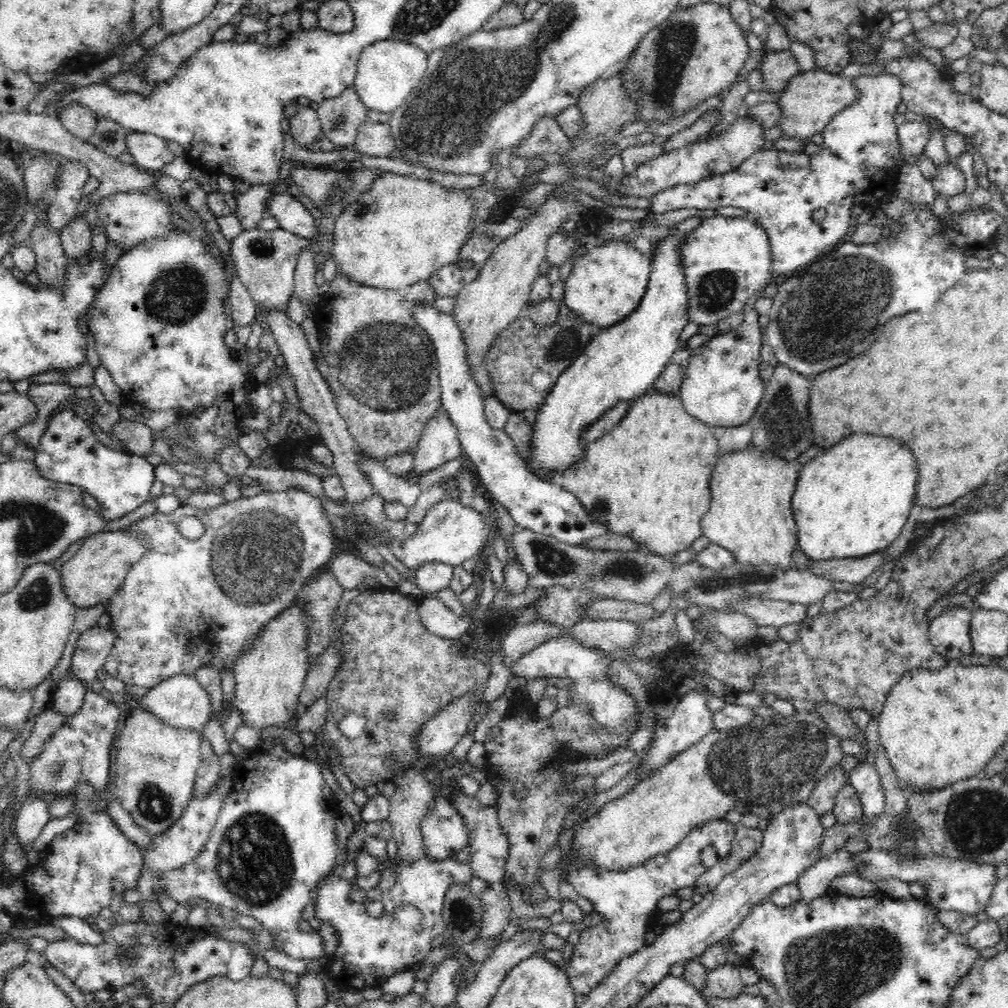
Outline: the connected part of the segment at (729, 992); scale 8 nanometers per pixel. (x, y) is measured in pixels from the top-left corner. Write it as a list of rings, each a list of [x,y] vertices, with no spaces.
[[[731,963],[707,972],[709,996],[718,998],[737,997],[743,993],[744,984],[740,978],[740,967]]]

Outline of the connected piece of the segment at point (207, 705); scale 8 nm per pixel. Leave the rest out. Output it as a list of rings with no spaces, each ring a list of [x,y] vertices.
[[[176,674],[156,684],[142,697],[140,707],[156,716],[164,724],[196,732],[201,732],[204,724],[210,720],[212,708],[210,695],[198,683],[194,674]]]

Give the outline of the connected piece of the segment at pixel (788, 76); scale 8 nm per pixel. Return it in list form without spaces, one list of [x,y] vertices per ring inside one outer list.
[[[789,50],[767,52],[758,68],[762,70],[763,90],[766,92],[781,93],[788,82],[800,73],[799,65]]]

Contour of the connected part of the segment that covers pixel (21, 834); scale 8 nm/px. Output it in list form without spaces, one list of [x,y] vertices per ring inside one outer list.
[[[32,794],[23,802],[18,811],[15,832],[25,854],[32,850],[33,841],[52,818],[48,811],[48,806],[46,800],[44,801],[44,796]]]

